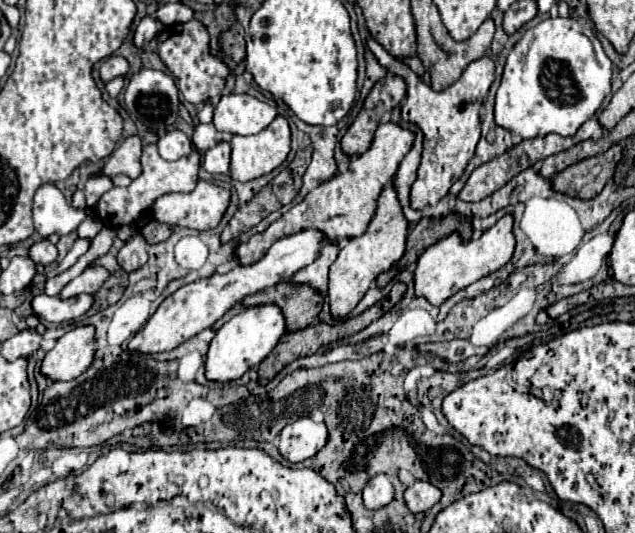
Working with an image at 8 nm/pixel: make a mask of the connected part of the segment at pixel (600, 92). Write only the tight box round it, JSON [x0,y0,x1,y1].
[494,17,612,139]

